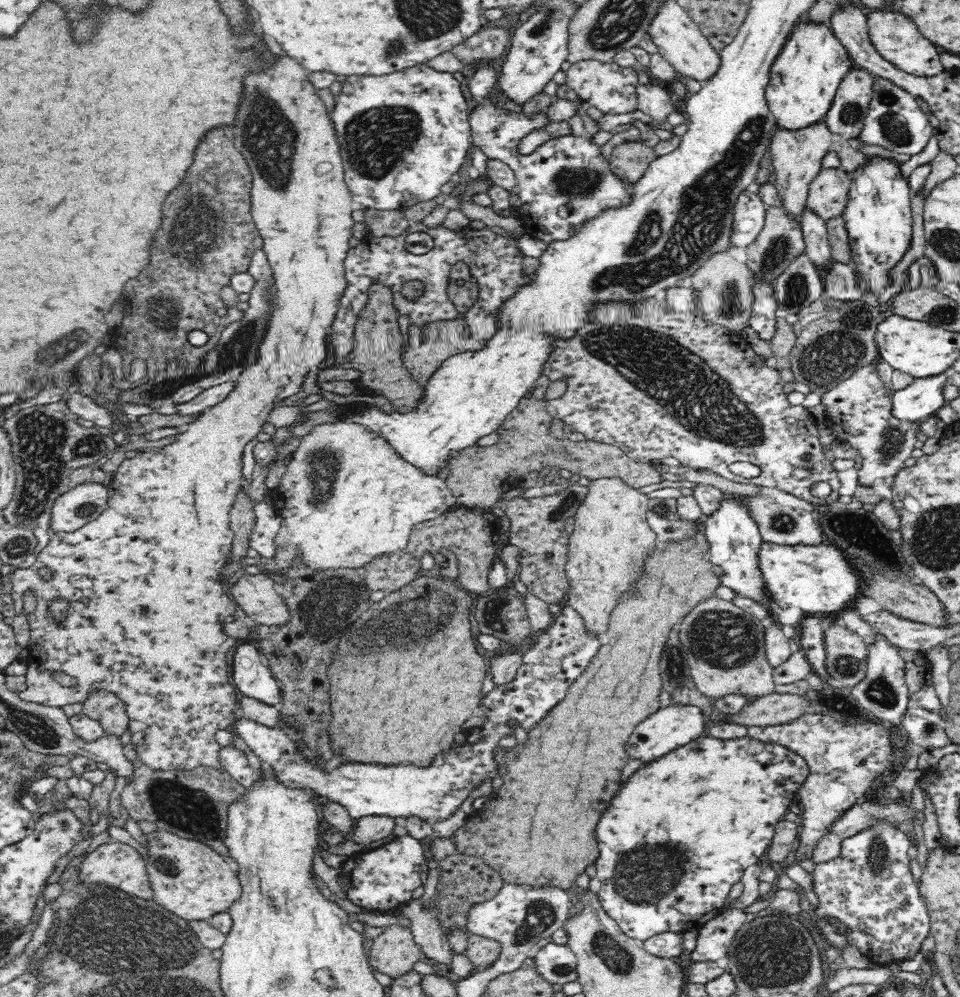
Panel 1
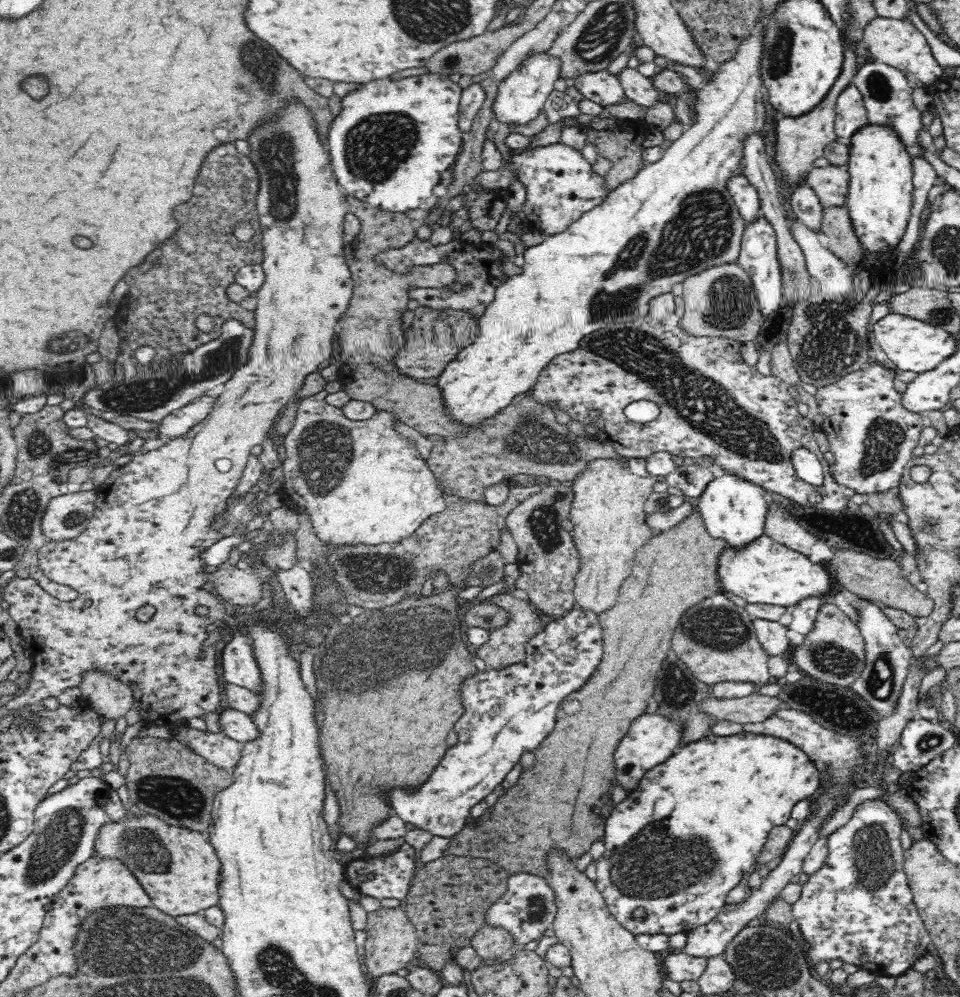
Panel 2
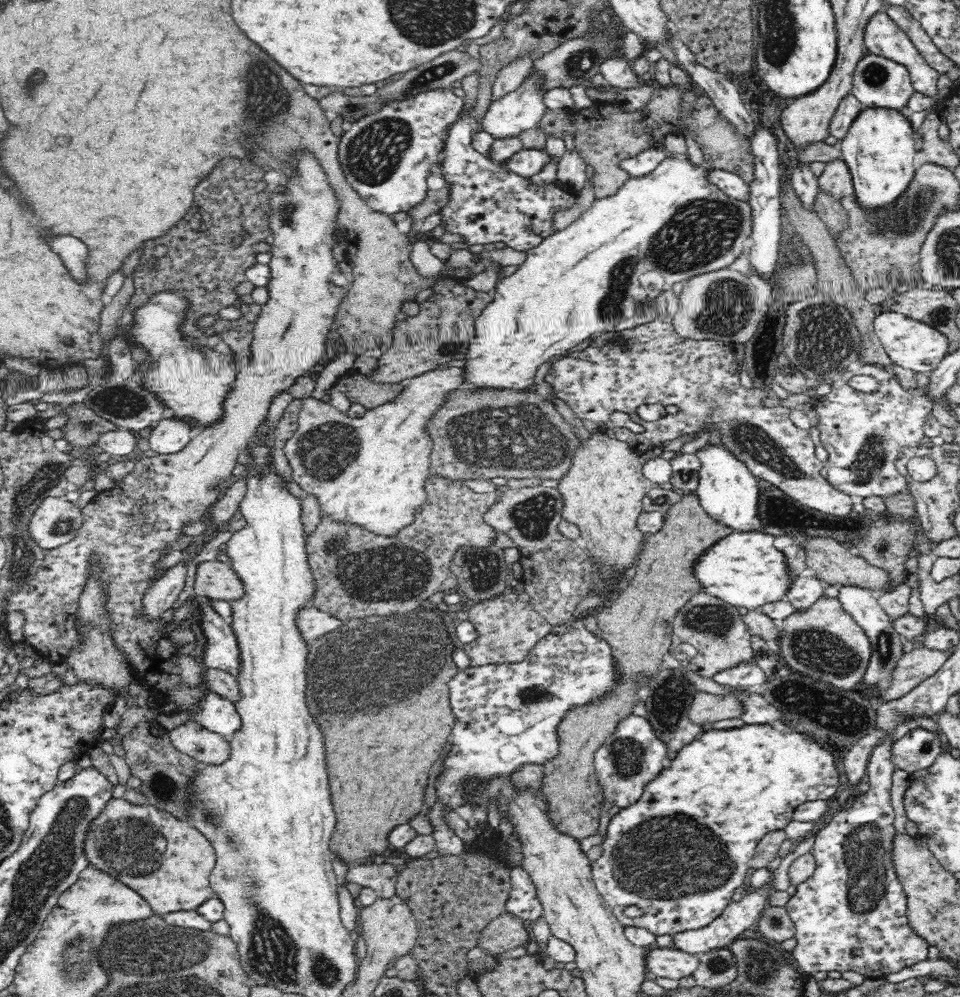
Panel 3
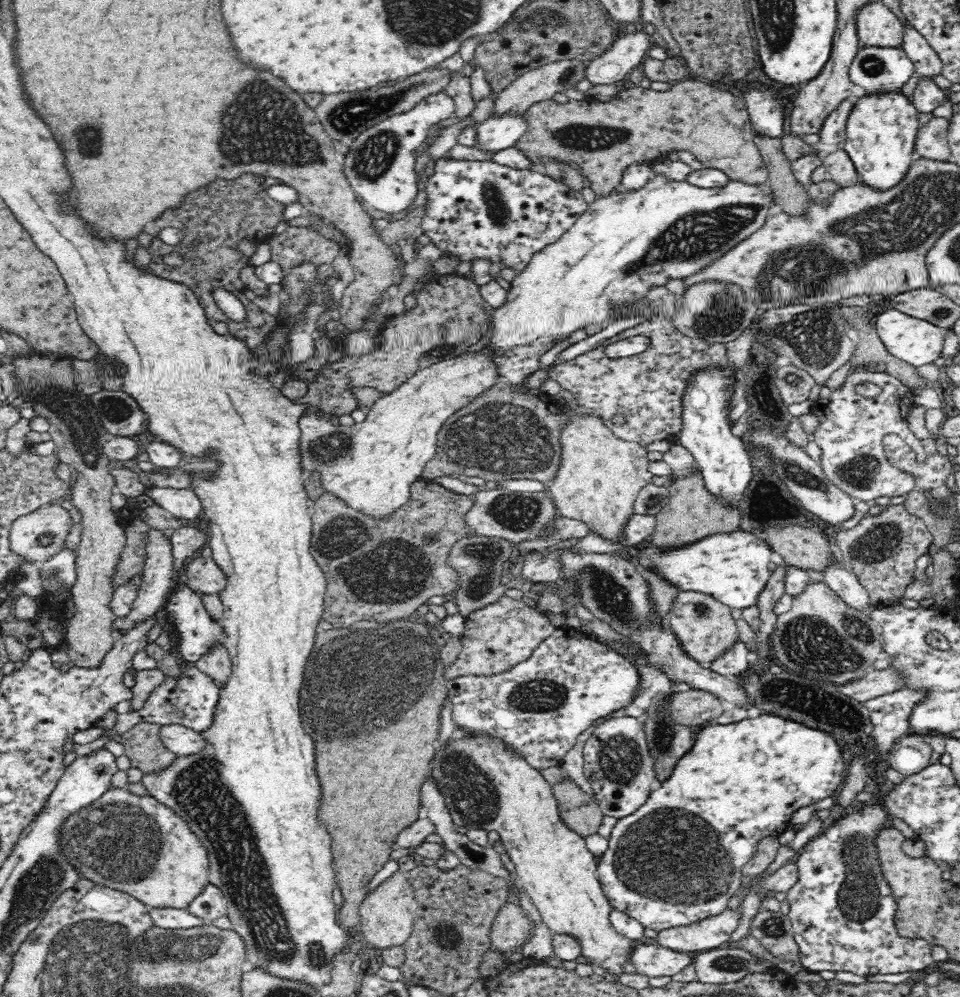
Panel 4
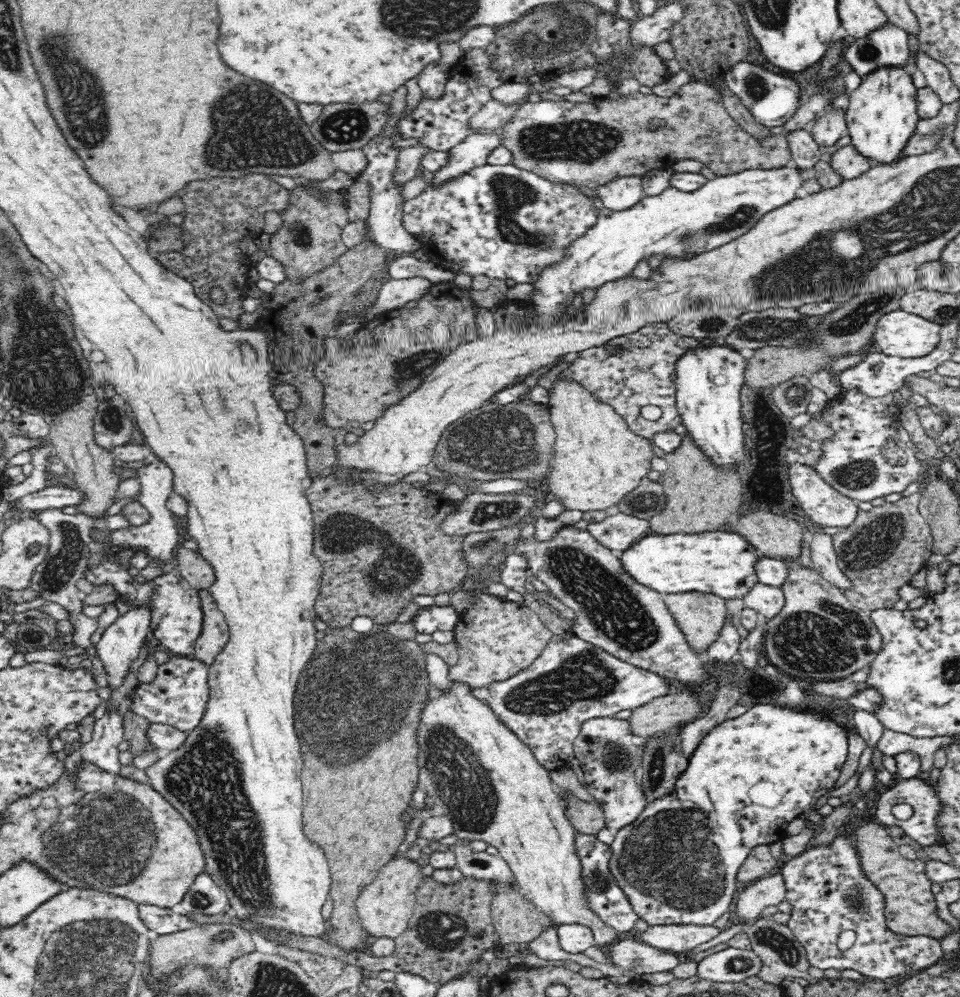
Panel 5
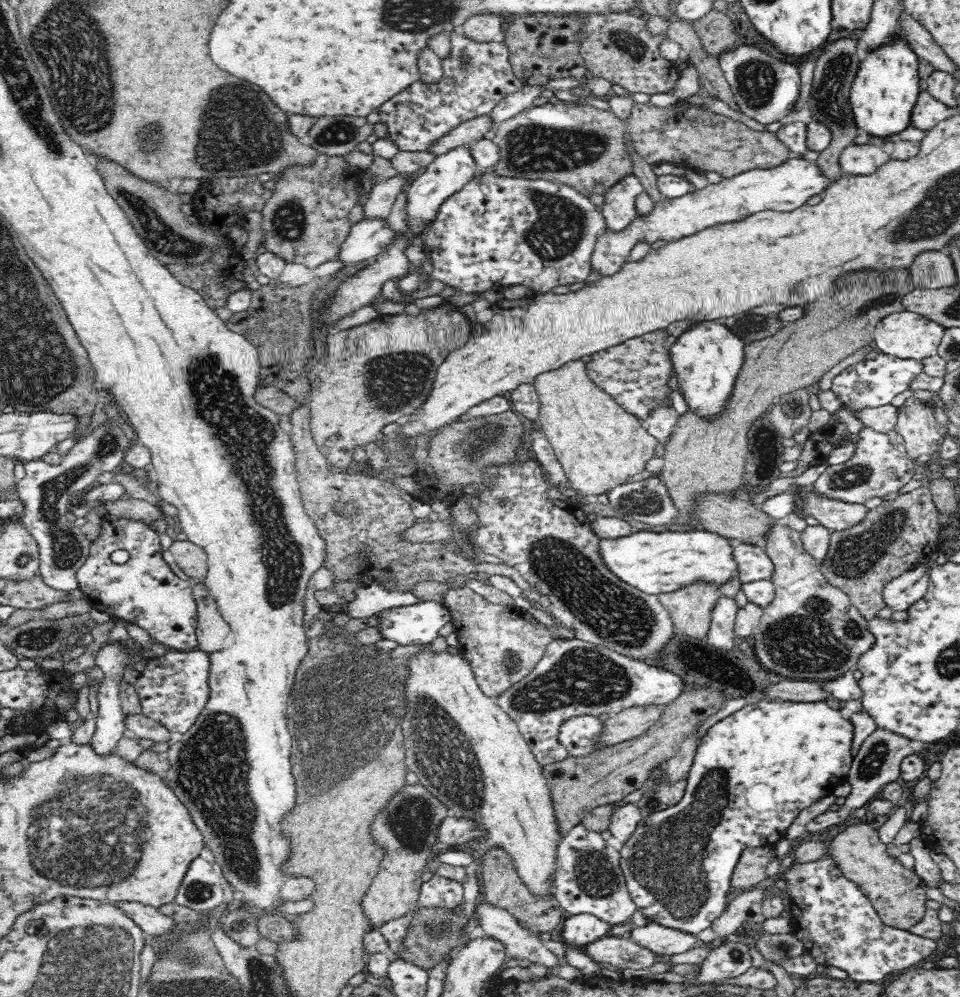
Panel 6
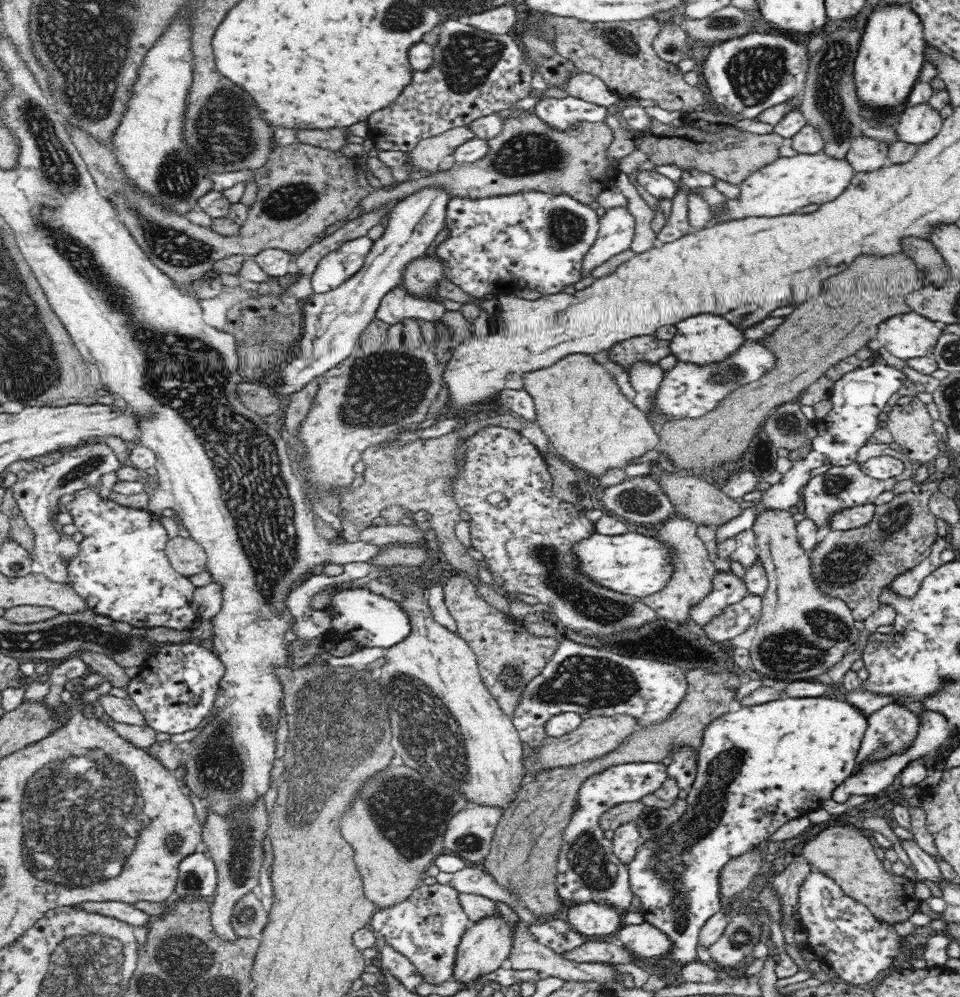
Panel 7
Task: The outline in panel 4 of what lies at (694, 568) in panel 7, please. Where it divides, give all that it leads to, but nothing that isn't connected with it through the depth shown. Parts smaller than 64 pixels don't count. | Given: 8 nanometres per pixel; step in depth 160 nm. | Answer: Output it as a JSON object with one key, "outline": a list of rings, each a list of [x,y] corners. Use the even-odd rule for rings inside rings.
{"outline":[[[683,590],[665,620],[669,630],[675,634],[682,653],[702,666],[708,667],[717,662],[739,640],[737,620],[732,617],[730,607],[709,594]]]}

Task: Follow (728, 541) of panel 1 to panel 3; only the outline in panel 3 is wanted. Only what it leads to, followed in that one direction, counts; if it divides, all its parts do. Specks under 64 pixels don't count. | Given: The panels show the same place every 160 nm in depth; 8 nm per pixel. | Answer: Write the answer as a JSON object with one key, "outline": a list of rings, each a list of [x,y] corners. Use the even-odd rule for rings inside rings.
{"outline":[[[707,444],[695,452],[700,458],[700,482],[693,492],[704,512],[718,525],[725,526],[730,532],[744,533],[766,529],[760,517],[760,485],[759,480],[746,466],[732,457],[719,444]]]}

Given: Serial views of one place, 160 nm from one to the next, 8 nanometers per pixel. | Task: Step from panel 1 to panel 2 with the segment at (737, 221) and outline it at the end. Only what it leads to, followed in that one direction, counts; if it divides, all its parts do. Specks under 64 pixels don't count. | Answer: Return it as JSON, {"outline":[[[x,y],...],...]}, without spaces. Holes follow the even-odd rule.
{"outline":[[[744,176],[732,179],[728,189],[744,221],[744,227],[756,223],[761,218],[761,199],[756,189]]]}

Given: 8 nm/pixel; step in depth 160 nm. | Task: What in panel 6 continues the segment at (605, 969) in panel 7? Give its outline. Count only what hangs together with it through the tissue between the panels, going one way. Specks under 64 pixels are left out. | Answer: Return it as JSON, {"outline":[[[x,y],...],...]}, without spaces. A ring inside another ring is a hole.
{"outline":[[[483,897],[475,908],[475,918],[486,931],[486,937],[498,941],[510,958],[528,960],[546,969],[561,965],[560,958],[542,945],[539,936],[520,926],[507,910],[489,905]]]}

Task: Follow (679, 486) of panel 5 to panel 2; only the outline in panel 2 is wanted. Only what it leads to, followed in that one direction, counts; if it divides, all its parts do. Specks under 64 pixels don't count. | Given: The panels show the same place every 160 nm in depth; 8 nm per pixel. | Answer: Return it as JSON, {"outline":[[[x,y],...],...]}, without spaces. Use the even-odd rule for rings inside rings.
{"outline":[[[699,513],[690,514],[674,528],[655,533],[639,548],[632,574],[620,587],[616,604],[598,616],[603,630],[600,664],[580,690],[568,694],[560,702],[554,729],[533,750],[536,756],[534,764],[526,768],[526,774],[522,774],[514,787],[504,792],[504,796],[492,806],[486,822],[474,819],[453,834],[446,849],[448,855],[490,860],[502,866],[509,876],[528,873],[548,880],[551,874],[548,858],[552,853],[570,854],[568,857],[576,863],[582,854],[590,852],[594,842],[602,840],[605,820],[614,808],[611,792],[616,784],[616,748],[636,718],[646,714],[648,708],[645,706],[655,694],[656,674],[671,648],[674,631],[684,612],[697,602],[722,591],[719,560],[725,549],[724,542],[709,536]]]}

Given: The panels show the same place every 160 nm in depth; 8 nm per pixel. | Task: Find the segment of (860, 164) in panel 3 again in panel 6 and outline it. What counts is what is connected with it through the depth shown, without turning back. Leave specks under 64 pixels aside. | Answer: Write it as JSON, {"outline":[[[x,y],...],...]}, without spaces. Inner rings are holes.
{"outline":[[[900,34],[892,44],[868,53],[866,61],[860,64],[849,92],[849,103],[854,124],[860,133],[864,132],[874,140],[872,144],[880,145],[911,126],[912,112],[920,94],[918,64],[919,57]]]}

